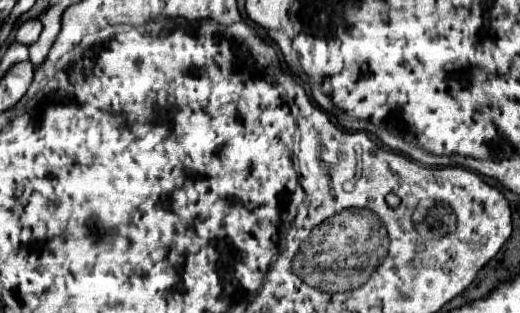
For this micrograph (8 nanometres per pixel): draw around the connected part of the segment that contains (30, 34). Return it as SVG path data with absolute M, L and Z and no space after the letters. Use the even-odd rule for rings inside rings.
M30 20L30 22L24 22L16 30L16 40L22 42L22 44L26 44L26 46L30 46L30 44L34 44L34 40L38 40L40 32L42 32L40 20Z

